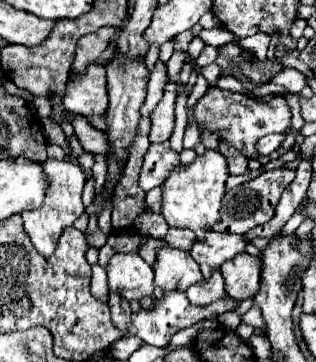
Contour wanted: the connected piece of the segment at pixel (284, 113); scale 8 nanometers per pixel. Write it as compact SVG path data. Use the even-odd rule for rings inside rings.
M210 87L204 93L204 97L194 105L192 115L194 115L200 131L214 133L222 143L238 149L248 159L260 159L262 163L268 163L272 159L282 157L286 151L292 149L292 145L296 141L296 135L290 133L286 137L286 141L272 155L264 157L256 151L256 143L258 143L260 137L264 137L268 133L282 133L282 131L288 131L288 127L290 127L290 107L288 107L286 99L278 97L278 95L272 97L270 101L262 103L262 101L252 99L246 93L234 93L234 91L226 91L226 89L220 89L220 87Z

